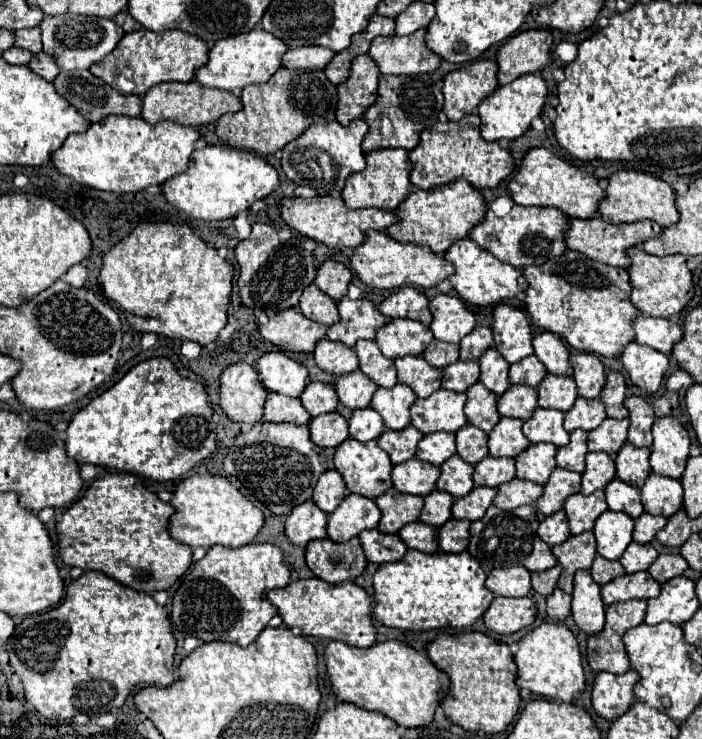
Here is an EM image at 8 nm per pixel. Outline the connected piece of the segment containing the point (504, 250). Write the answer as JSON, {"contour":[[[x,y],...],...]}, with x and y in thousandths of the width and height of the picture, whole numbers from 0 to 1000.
{"contour":[[[731,277],[719,294],[708,294],[699,283],[694,283],[688,299],[671,310],[668,323],[674,323],[685,337],[705,345],[711,353],[742,364],[751,359],[771,359],[779,350],[796,348],[805,340],[802,329],[805,310],[808,294],[796,288],[791,280]]]}

